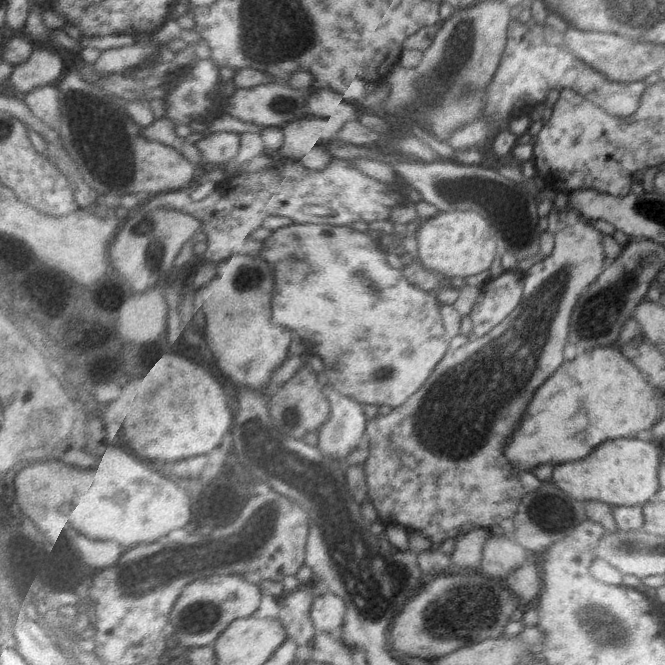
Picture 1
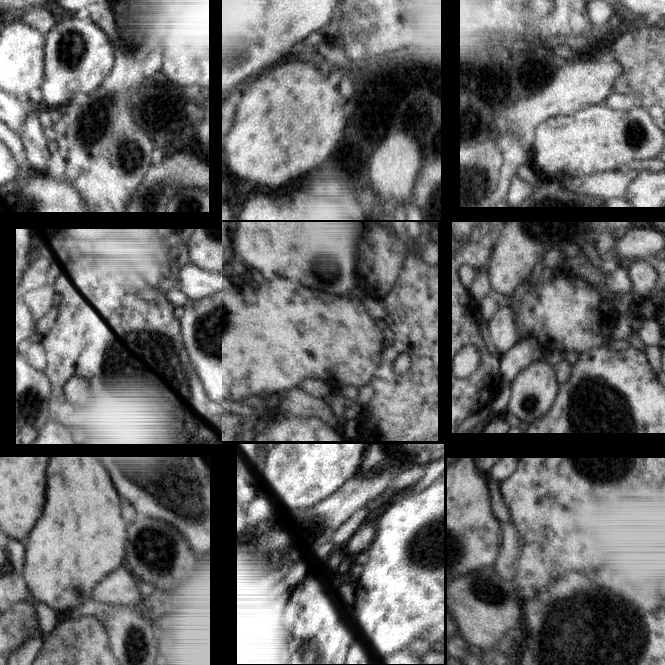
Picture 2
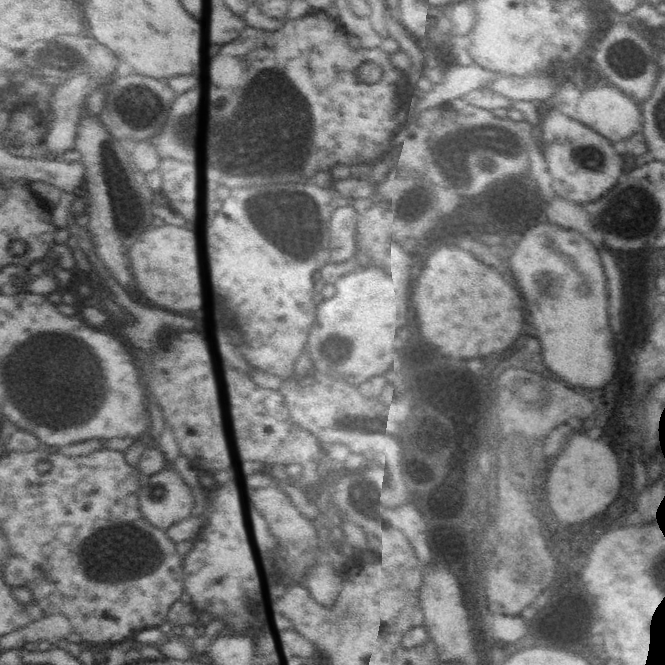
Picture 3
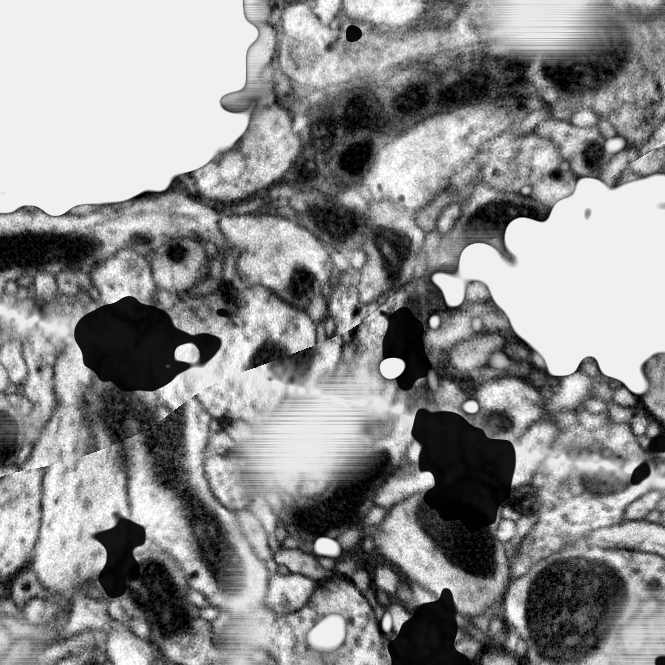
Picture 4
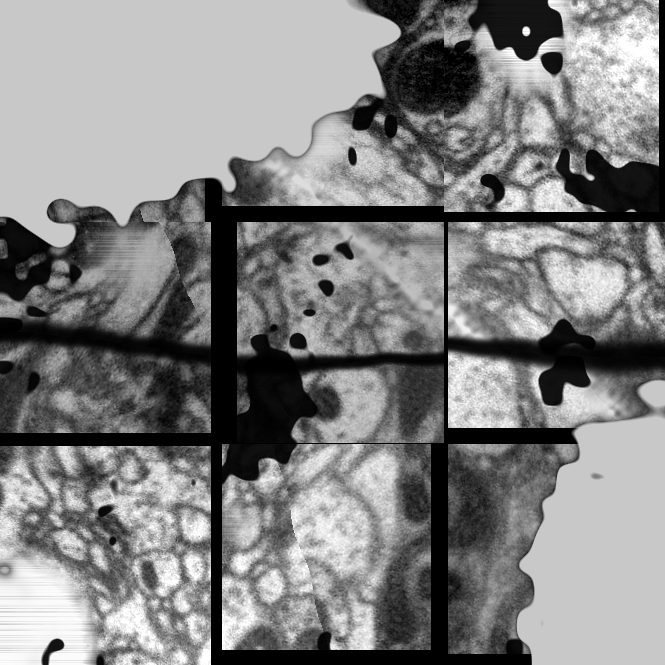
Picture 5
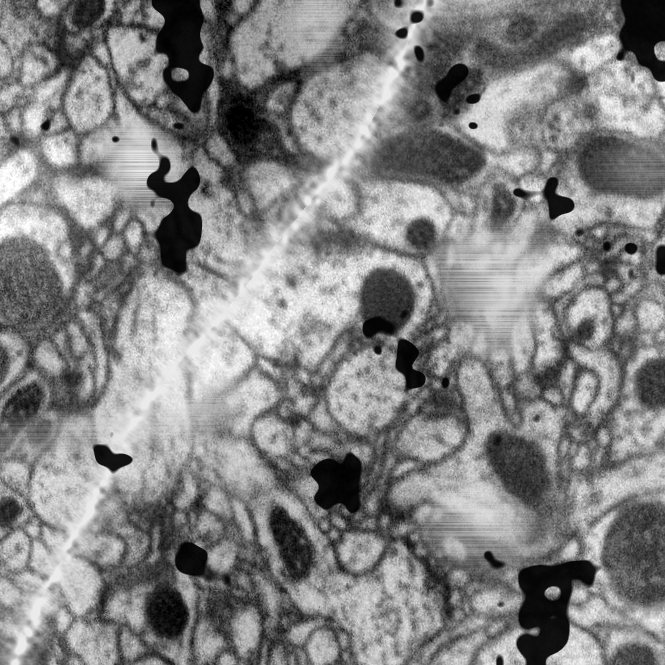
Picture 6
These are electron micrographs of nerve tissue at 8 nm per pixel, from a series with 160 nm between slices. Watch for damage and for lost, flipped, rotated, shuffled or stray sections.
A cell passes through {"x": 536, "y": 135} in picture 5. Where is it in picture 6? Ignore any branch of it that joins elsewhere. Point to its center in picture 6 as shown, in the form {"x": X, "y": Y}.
{"x": 11, "y": 179}

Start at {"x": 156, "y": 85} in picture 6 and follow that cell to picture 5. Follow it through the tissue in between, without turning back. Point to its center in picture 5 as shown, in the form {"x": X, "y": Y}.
{"x": 586, "y": 290}

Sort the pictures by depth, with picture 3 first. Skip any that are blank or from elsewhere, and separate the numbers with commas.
3, 2, 1, 4, 6, 5

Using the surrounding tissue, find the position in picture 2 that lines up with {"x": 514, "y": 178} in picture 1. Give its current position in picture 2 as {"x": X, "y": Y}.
{"x": 324, "y": 550}

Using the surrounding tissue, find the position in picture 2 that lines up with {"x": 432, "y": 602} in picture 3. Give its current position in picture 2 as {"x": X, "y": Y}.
{"x": 585, "y": 92}

